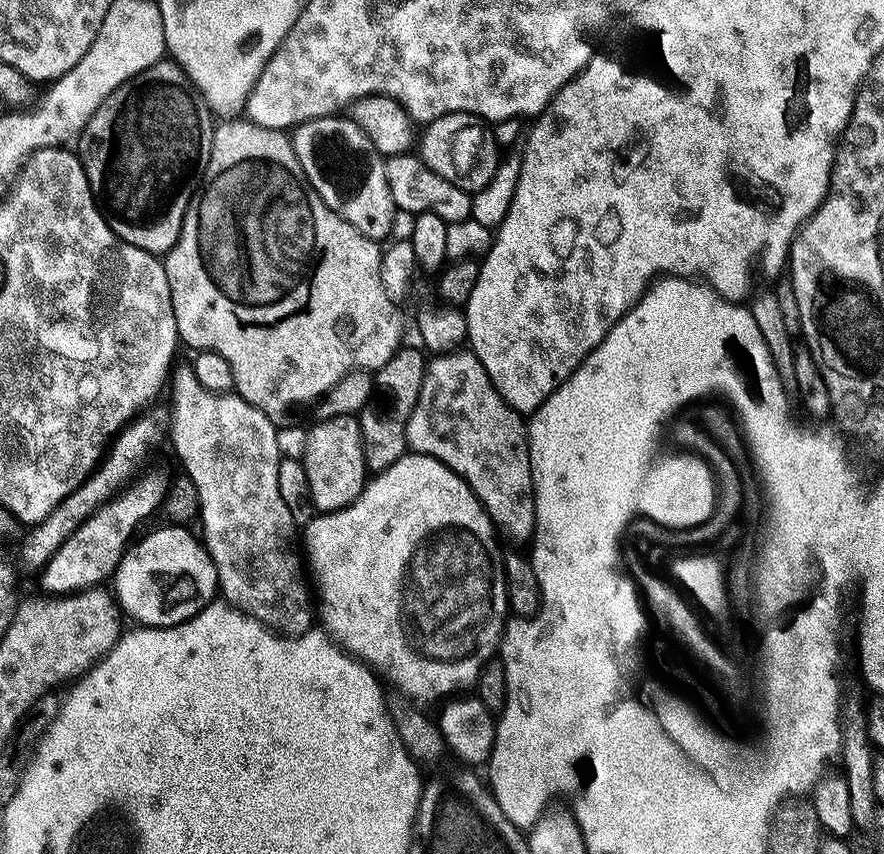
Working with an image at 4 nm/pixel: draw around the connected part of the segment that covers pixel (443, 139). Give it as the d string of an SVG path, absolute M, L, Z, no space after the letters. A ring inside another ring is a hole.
M469 112L446 114L437 120L427 121L428 128L419 133L418 155L436 174L442 174L459 188L473 194L480 192L495 178L496 169L502 161L502 153L496 145L496 136L491 132L489 121Z

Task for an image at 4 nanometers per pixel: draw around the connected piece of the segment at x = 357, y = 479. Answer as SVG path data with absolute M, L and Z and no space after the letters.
M331 416L329 420L316 420L313 425L308 432L308 437L304 440L304 455L302 455L313 506L317 513L337 512L350 506L360 497L360 491L364 489L370 476L362 454L360 422L356 416Z

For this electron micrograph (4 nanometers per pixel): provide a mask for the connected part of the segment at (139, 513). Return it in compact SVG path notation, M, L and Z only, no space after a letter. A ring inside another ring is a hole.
M129 486L123 492L116 493L90 519L82 522L82 526L78 526L78 530L74 530L66 542L62 542L54 558L50 558L50 562L39 573L40 584L44 587L41 589L45 593L63 596L69 592L83 592L85 588L103 585L104 579L107 576L109 579L115 573L130 547L130 541L137 535L136 524L142 523L155 508L157 511L164 503L163 487L136 487Z

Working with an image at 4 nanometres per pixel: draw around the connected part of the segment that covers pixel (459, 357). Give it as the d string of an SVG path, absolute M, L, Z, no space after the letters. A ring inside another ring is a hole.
M472 351L441 352L425 363L422 390L408 423L408 447L433 456L461 476L505 537L527 545L536 535L528 425L525 417L498 394L486 366Z

